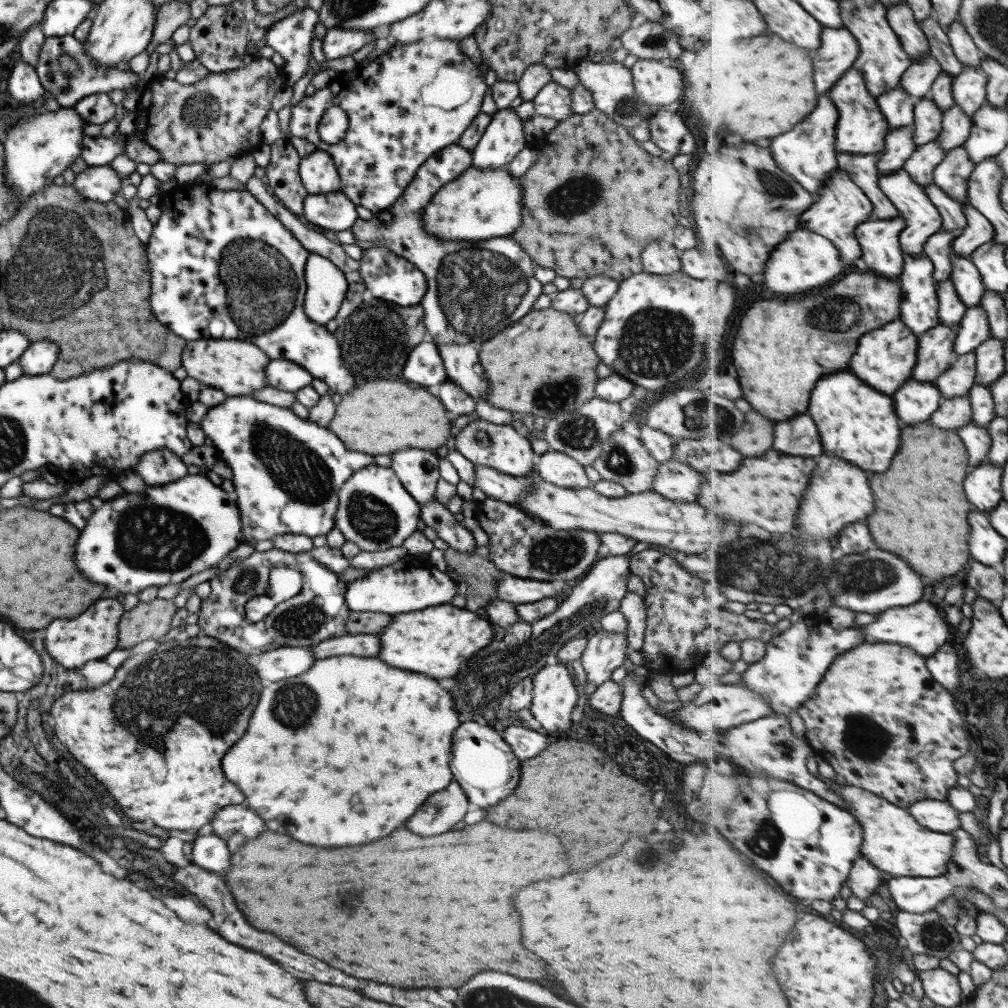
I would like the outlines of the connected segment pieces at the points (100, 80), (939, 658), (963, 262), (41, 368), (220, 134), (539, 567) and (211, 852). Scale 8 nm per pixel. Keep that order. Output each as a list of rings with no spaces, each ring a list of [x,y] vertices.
[[[73,35],[45,37],[39,47],[39,60],[35,64],[39,83],[44,91],[51,93],[51,98],[62,107],[73,107],[81,97],[93,93],[106,93],[109,90],[133,89],[137,86],[139,75],[129,70],[119,70],[108,65],[107,68],[91,62],[81,43]]]
[[[945,643],[943,648],[939,648],[939,652],[929,656],[927,664],[931,664],[931,672],[935,676],[935,680],[952,691],[961,688],[961,684],[963,684],[963,668],[961,668],[957,650],[949,644],[951,643]]]
[[[954,254],[954,271],[950,280],[959,294],[959,298],[965,302],[965,306],[973,308],[979,306],[986,293],[980,271],[977,265],[969,258],[961,258]]]
[[[33,342],[17,360],[23,375],[35,376],[50,372],[57,360],[58,346],[53,342]]]
[[[260,57],[247,63],[247,65],[236,68],[234,71],[227,71],[220,73],[209,72],[199,81],[194,82],[191,85],[179,85],[174,80],[162,80],[160,78],[151,80],[145,86],[145,91],[140,94],[139,102],[137,103],[135,110],[135,127],[132,134],[135,139],[142,140],[145,144],[148,144],[157,150],[159,154],[159,161],[169,162],[169,164],[193,164],[199,162],[199,164],[213,165],[217,162],[221,162],[231,156],[235,156],[237,153],[250,152],[261,143],[261,133],[259,133],[259,124],[263,120],[265,114],[270,109],[273,95],[280,89],[285,88],[284,76],[279,70],[278,66],[275,66],[270,59]]]
[[[485,498],[478,502],[472,519],[487,534],[487,559],[495,568],[515,577],[551,582],[573,580],[592,565],[599,536],[587,530],[553,530],[514,505]]]
[[[197,834],[197,838],[193,840],[191,851],[191,861],[195,865],[214,872],[225,872],[229,866],[229,850],[227,844],[213,836],[213,834]]]

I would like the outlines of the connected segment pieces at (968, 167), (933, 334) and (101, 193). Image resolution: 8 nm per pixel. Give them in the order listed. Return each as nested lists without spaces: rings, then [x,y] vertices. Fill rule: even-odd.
[[[964,146],[946,153],[943,162],[935,168],[935,184],[961,202],[969,205],[969,181],[977,164],[969,158]]]
[[[939,323],[937,327],[919,336],[918,363],[913,378],[919,382],[935,383],[956,359],[955,339],[960,324],[949,328]]]
[[[109,164],[85,167],[83,171],[74,175],[75,179],[70,185],[73,186],[81,196],[85,196],[85,198],[94,200],[97,203],[107,203],[112,201],[113,198],[115,198],[115,195],[121,190],[121,178],[118,177]]]

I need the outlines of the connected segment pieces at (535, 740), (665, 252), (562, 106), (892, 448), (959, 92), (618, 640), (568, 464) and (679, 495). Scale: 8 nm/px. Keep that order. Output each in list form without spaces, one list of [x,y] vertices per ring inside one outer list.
[[[507,723],[503,728],[500,726],[500,735],[505,740],[504,744],[509,746],[515,758],[525,760],[531,756],[537,756],[545,748],[545,736],[531,729],[525,729],[519,723]]]
[[[668,238],[653,240],[647,244],[646,248],[640,254],[641,271],[646,274],[671,274],[675,270],[679,270],[679,251],[669,243]]]
[[[552,80],[539,89],[530,101],[533,103],[535,114],[554,118],[556,122],[567,119],[573,113],[571,110],[571,90]]]
[[[850,368],[841,374],[831,374],[819,382],[815,396],[811,396],[811,416],[815,416],[817,428],[827,456],[839,456],[859,464],[863,470],[887,472],[893,456],[899,450],[901,426],[893,406],[893,398],[869,388]]]
[[[964,66],[963,72],[953,81],[953,94],[965,114],[975,115],[983,105],[988,104],[987,74],[981,67]]]
[[[605,630],[603,632],[590,632],[587,635],[587,642],[580,658],[586,681],[595,684],[595,687],[605,682],[611,676],[611,672],[621,666],[628,650],[625,633],[617,634],[617,632]]]
[[[548,449],[535,458],[535,470],[541,480],[573,490],[591,486],[583,466],[566,454]]]
[[[671,458],[659,463],[653,475],[651,491],[669,501],[695,502],[701,480],[703,480],[701,473],[693,470],[689,464]]]

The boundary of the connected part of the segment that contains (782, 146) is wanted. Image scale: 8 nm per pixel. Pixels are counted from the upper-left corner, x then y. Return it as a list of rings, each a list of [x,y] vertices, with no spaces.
[[[823,96],[819,100],[819,108],[815,108],[815,112],[807,118],[807,126],[799,124],[799,128],[793,128],[791,132],[775,138],[771,144],[771,152],[773,152],[773,158],[779,162],[779,168],[789,172],[811,194],[817,194],[817,192],[822,194],[827,180],[834,174],[833,170],[839,170],[839,164],[837,164],[839,152],[835,152],[838,150],[835,148],[837,120],[839,120],[839,112],[835,104],[831,102],[829,96]]]

